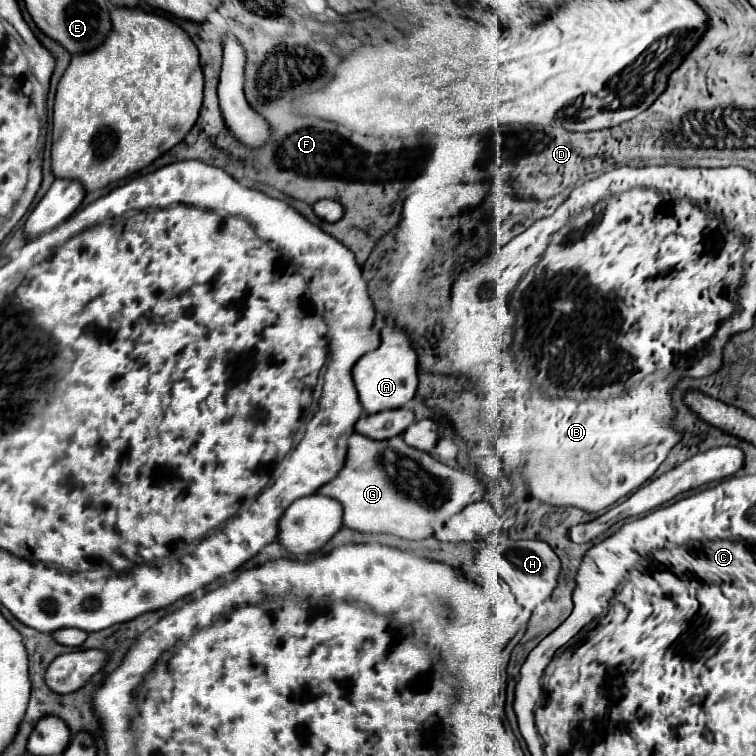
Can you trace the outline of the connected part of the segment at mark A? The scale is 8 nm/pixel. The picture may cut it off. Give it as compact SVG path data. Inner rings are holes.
M377 316L375 326L379 332L379 346L367 354L363 354L357 360L357 366L353 368L353 380L355 388L359 392L359 400L367 414L401 408L405 406L417 390L419 384L419 368L417 368L417 352L411 346L411 338L403 328L397 328L391 318Z

